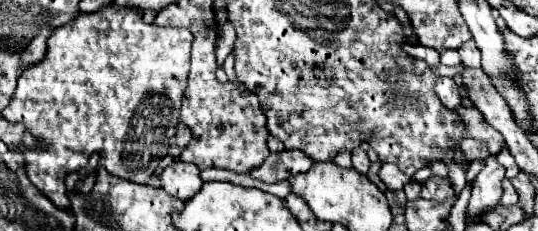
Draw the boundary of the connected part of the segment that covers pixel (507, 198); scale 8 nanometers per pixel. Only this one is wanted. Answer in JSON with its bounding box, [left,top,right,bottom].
[500,178,518,206]

